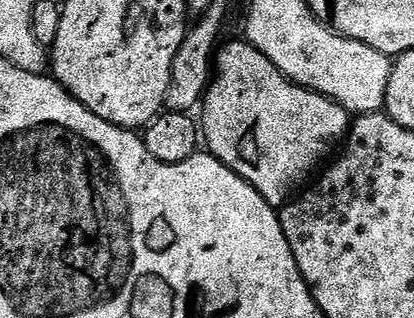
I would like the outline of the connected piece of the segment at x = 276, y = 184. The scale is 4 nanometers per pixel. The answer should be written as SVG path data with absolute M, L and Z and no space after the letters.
M248 40L240 41L226 41L215 55L215 73L199 114L199 122L203 127L203 142L204 145L205 142L209 145L206 146L208 153L218 158L224 166L231 167L240 178L250 182L259 192L259 196L267 200L269 206L280 208L310 181L309 173L329 153L332 155L338 149L339 143L348 135L351 115L348 109L339 103L292 82Z

